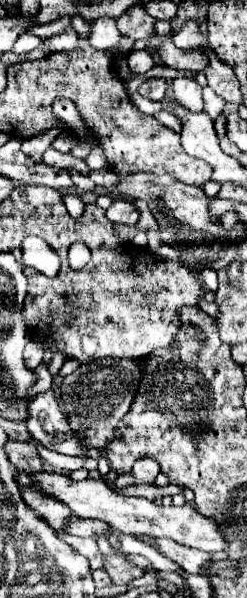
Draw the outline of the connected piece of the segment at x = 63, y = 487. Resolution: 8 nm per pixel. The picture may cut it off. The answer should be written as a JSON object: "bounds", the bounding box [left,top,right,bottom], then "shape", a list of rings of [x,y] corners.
{"bounds":[18,472,226,553],"shape":[[[24,472],[18,474],[18,484],[28,486],[38,482],[44,494],[50,494],[62,502],[66,502],[74,514],[80,518],[96,518],[112,528],[120,530],[122,534],[148,534],[154,538],[172,538],[175,542],[190,548],[200,549],[207,553],[223,551],[226,547],[226,539],[222,532],[218,532],[216,522],[210,522],[210,518],[204,518],[202,514],[196,512],[190,504],[184,506],[158,506],[156,502],[144,498],[144,496],[124,496],[116,490],[112,490],[104,480],[82,480],[74,482],[70,480],[68,474],[58,474],[58,472],[40,472],[34,476],[28,476]]]}

